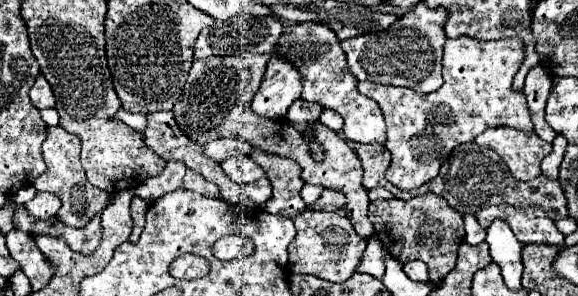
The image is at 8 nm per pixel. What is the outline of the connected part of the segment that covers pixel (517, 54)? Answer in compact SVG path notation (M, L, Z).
M471 37L447 39L442 59L443 87L433 93L417 93L407 87L393 87L381 83L359 83L359 93L377 101L387 123L387 149L393 157L385 179L399 189L417 189L423 183L437 177L439 167L447 155L461 143L475 141L479 133L491 127L513 127L519 131L531 131L533 123L527 111L525 95L511 89L513 77L525 59L525 43L521 39L499 39L499 41L477 41Z

